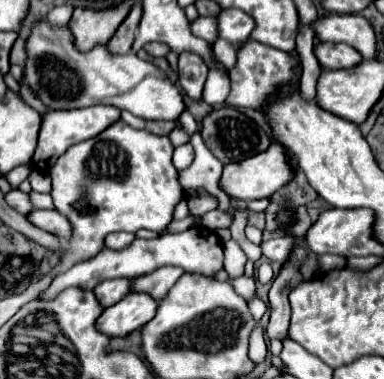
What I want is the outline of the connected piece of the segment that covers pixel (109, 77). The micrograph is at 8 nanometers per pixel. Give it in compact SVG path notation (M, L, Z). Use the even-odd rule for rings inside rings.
M45 18L35 22L31 36L25 42L25 50L27 50L27 60L23 66L23 84L31 88L31 92L47 106L47 110L73 110L73 108L93 106L93 104L111 104L145 120L177 120L179 114L185 110L181 92L155 64L145 62L135 54L129 56L111 54L107 44L97 44L93 50L81 52L77 50L73 32L69 30L67 24L53 26Z

